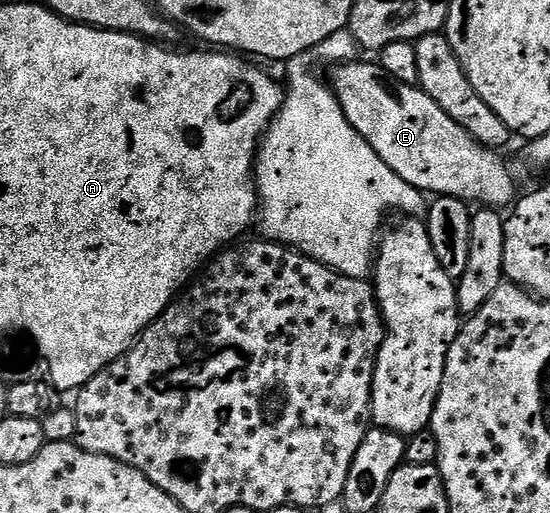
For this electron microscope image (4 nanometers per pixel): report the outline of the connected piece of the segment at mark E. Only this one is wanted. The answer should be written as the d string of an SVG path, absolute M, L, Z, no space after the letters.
M358 61L343 62L335 69L338 71L332 81L333 92L340 100L344 116L348 116L352 128L356 128L356 132L372 144L376 156L380 156L380 160L384 160L384 164L400 176L400 180L408 180L408 184L430 196L461 198L467 204L481 204L486 208L509 207L515 201L514 178L499 151L490 150L472 140L472 136L468 136L468 132L464 132L464 128L460 128L460 124L456 124L456 120L452 120L452 116L448 116L448 112L444 112L444 108L440 108L440 104L436 104L436 100L432 100L432 96L425 94L418 86L397 82L377 61Z

